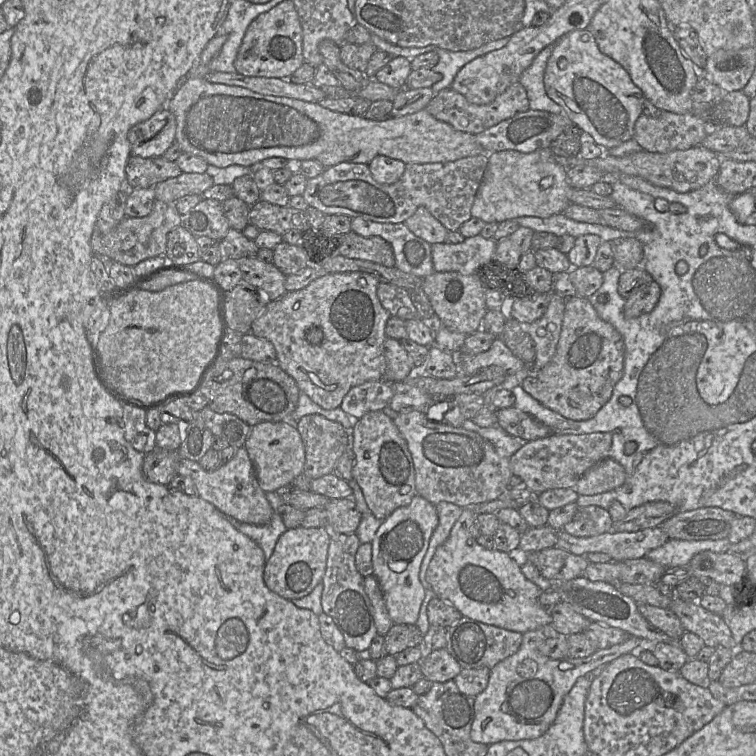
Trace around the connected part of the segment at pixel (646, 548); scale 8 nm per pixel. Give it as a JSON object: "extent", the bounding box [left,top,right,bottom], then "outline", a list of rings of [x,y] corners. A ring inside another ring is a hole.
{"extent":[554,527,668,562],"outline":[[[660,527],[637,532],[606,532],[591,537],[575,537],[560,531],[554,547],[581,556],[595,552],[605,553],[613,562],[621,562],[644,558],[648,552],[662,546],[668,540],[668,535]]]}

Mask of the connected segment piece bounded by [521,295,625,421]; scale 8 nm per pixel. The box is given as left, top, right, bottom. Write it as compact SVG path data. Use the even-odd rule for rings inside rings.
M572 296L566 300L560 338L550 362L524 379L521 386L543 406L572 420L588 420L608 402L624 369L623 336L610 323L602 320L587 298Z

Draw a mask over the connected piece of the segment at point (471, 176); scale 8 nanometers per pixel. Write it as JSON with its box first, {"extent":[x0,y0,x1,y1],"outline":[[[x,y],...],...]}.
{"extent":[302,154,489,231],"outline":[[[480,154],[452,162],[408,163],[401,178],[390,185],[376,182],[368,164],[341,162],[325,168],[317,177],[308,179],[302,196],[310,207],[320,210],[325,215],[347,215],[350,218],[358,217],[378,223],[404,223],[418,207],[424,206],[448,231],[458,231],[462,223],[472,217],[471,208],[488,165],[488,159],[489,154]]]}

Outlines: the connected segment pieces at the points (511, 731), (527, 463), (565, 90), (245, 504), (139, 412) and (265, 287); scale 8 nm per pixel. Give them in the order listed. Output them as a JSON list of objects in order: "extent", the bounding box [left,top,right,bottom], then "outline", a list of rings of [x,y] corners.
[{"extent":[470,629,642,745],"outline":[[[546,629],[524,633],[519,650],[491,669],[487,687],[474,697],[474,719],[470,730],[474,742],[491,745],[540,737],[553,724],[565,696],[580,677],[630,653],[642,641],[630,635],[624,642],[596,650],[584,658],[551,659],[538,650],[539,644],[548,636]]]},{"extent":[509,432,612,496],"outline":[[[605,432],[551,434],[531,440],[509,457],[511,473],[520,477],[534,496],[550,489],[574,488],[590,468],[609,457],[611,442],[612,435]]]},{"extent":[544,29,643,149],"outline":[[[588,29],[573,30],[553,45],[544,72],[544,89],[547,96],[562,107],[570,121],[590,134],[603,149],[617,147],[633,138],[635,122],[642,114],[643,93],[619,63],[599,50]]]},{"extent":[178,447,274,526],"outline":[[[245,447],[238,448],[234,457],[215,471],[204,470],[199,462],[180,459],[178,475],[189,477],[194,482],[197,495],[214,505],[228,519],[261,526],[270,522],[274,510],[260,488],[255,475],[255,468]]]},{"extent":[122,403,156,454],"outline":[[[122,403],[122,426],[125,440],[136,450],[147,454],[156,448],[156,432],[146,425],[148,409],[132,403]]]},{"extent":[236,257,286,301],"outline":[[[257,257],[236,260],[242,272],[242,282],[259,288],[269,301],[281,298],[285,289],[286,276],[274,265]]]}]

